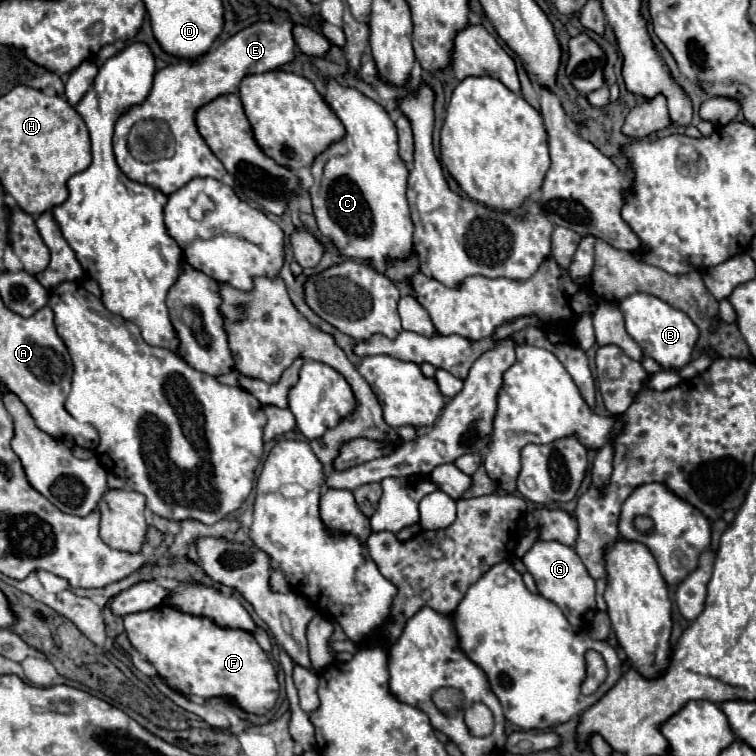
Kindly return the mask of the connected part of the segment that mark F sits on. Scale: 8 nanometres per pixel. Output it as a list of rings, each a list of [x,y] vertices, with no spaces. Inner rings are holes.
[[[168,605],[124,615],[124,629],[130,643],[146,655],[168,685],[182,693],[204,699],[232,697],[234,705],[258,715],[270,711],[278,699],[280,685],[276,681],[276,671],[248,631],[224,629],[206,617],[186,615]]]

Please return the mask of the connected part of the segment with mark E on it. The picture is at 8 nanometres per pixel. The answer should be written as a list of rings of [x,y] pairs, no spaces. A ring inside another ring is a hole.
[[[284,19],[282,23],[274,23],[274,21],[252,23],[252,25],[244,27],[242,31],[238,31],[236,35],[232,35],[222,45],[210,49],[202,59],[182,61],[182,63],[168,65],[162,71],[158,71],[154,75],[154,85],[152,85],[148,99],[142,105],[128,109],[114,127],[114,155],[116,155],[120,169],[132,181],[152,185],[166,195],[172,195],[184,183],[188,183],[190,179],[196,179],[196,177],[222,179],[226,175],[226,169],[216,159],[216,155],[210,151],[210,147],[206,145],[202,135],[198,133],[196,111],[220,95],[236,93],[240,81],[246,75],[274,71],[274,69],[280,69],[280,67],[288,65],[290,61],[294,61],[294,51],[296,51],[296,41],[294,41],[294,33],[292,33],[294,25],[296,23],[292,19]],[[144,119],[164,119],[166,123],[170,123],[172,135],[176,139],[176,155],[172,159],[160,159],[160,161],[152,161],[152,163],[140,163],[140,161],[132,159],[132,155],[128,153],[128,147],[126,147],[126,137],[128,137],[130,127]]]

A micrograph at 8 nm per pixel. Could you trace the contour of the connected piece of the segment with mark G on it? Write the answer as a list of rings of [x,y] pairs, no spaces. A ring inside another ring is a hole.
[[[536,541],[532,549],[522,557],[526,569],[532,573],[538,593],[550,601],[554,601],[564,617],[570,621],[570,625],[576,627],[588,627],[594,613],[596,613],[596,601],[594,601],[594,579],[588,575],[588,569],[584,567],[582,559],[576,555],[576,551],[568,545],[556,543],[556,541]]]

